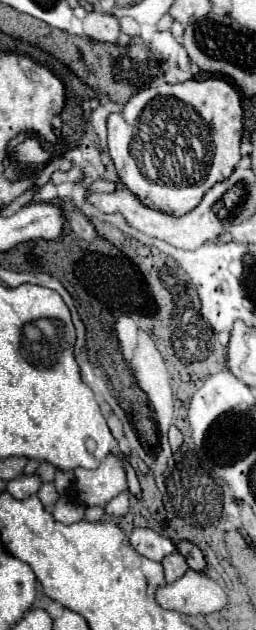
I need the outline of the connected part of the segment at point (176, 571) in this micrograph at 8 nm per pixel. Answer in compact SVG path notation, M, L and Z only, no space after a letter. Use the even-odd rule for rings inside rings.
M178 552L174 554L168 554L164 560L162 560L162 566L164 566L164 578L166 582L174 582L178 580L186 570L188 570L188 564L186 564L186 558Z

